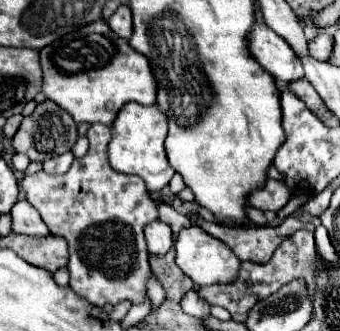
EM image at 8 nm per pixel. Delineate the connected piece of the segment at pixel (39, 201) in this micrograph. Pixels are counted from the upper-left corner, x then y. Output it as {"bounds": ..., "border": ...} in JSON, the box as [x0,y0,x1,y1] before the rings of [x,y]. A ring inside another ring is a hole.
{"bounds":[20,123,158,307],"border":[[[94,123],[88,129],[88,139],[90,139],[88,153],[76,159],[64,175],[48,175],[46,171],[38,171],[34,175],[24,177],[24,181],[20,183],[20,189],[24,191],[26,201],[40,213],[50,233],[64,237],[68,241],[70,287],[80,297],[84,297],[96,307],[104,307],[106,303],[116,305],[124,299],[138,303],[138,301],[144,301],[146,297],[146,277],[150,275],[148,251],[144,241],[144,225],[158,219],[158,203],[150,197],[144,181],[138,175],[122,175],[110,167],[108,143],[112,139],[112,127]]]}

